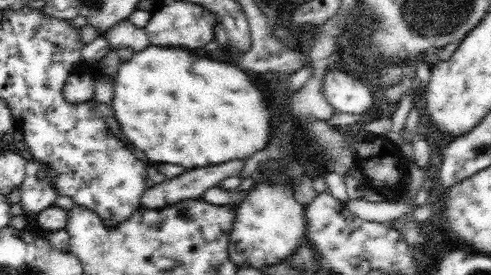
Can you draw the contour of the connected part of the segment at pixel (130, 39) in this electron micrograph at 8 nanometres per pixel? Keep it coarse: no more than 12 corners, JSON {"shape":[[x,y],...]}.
{"shape":[[128,18],[102,36],[114,50],[151,47],[150,37]]}

